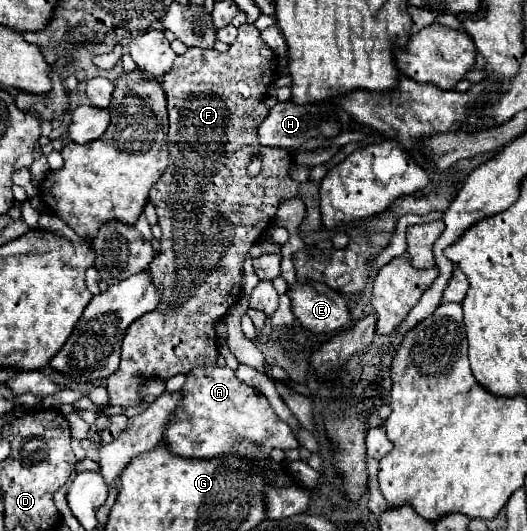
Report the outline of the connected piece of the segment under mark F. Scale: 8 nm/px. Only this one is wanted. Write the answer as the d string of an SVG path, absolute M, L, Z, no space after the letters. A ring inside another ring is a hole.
M243 24L239 26L237 40L227 52L187 48L185 54L175 58L173 68L161 76L169 110L169 166L149 192L149 202L155 206L163 230L161 252L149 264L149 272L155 286L163 292L163 300L153 312L135 320L129 326L129 332L125 332L119 370L107 378L109 404L113 406L139 406L137 388L153 376L167 380L175 374L187 374L191 368L213 366L217 362L219 352L213 324L217 318L225 316L241 296L241 276L247 252L273 220L279 202L299 194L299 182L289 176L293 164L291 152L265 148L257 140L257 124L269 114L265 96L277 80L275 72L277 58L273 50L265 44L261 32L253 24ZM255 152L263 156L263 170L251 178L247 176L247 162Z

